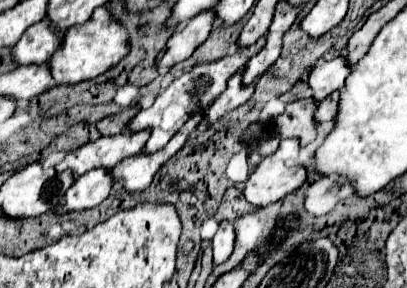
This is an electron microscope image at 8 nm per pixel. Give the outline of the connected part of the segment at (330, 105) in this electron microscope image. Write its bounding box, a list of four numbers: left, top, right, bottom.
[318,92,340,122]

